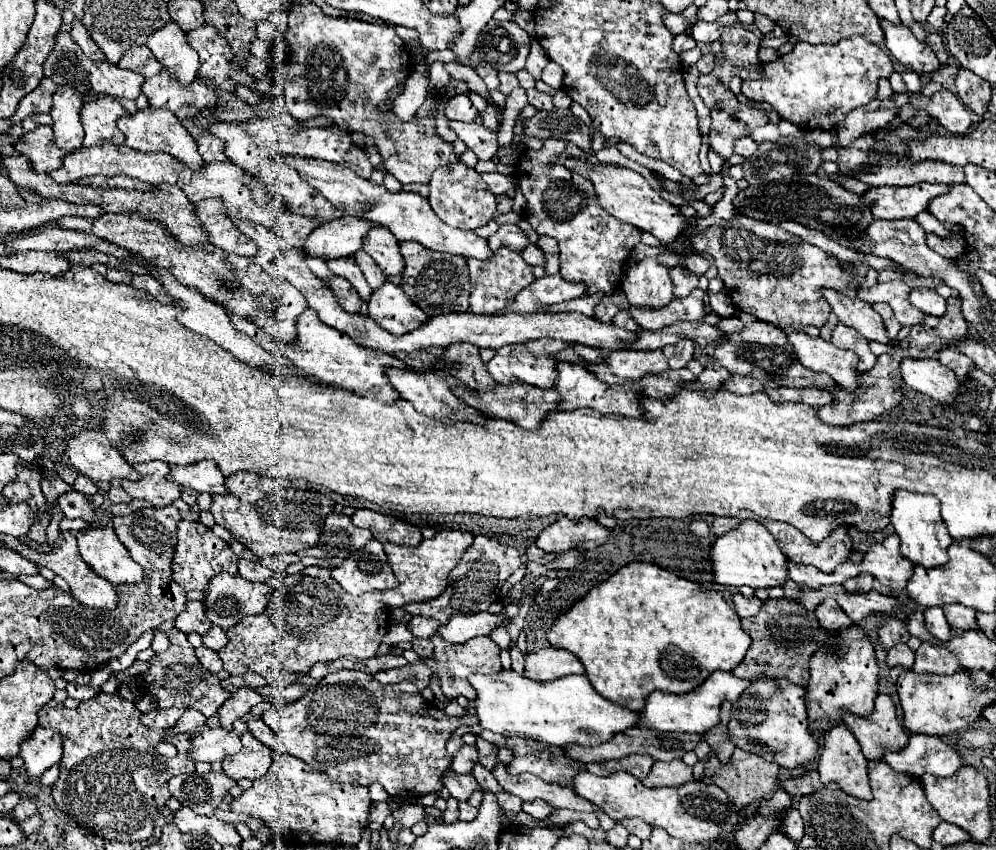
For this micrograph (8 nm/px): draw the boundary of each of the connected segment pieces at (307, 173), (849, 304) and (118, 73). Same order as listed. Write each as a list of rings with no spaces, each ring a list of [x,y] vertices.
[[[290,156],[286,158],[286,162],[290,166],[294,166],[300,174],[300,178],[304,182],[308,182],[316,192],[320,192],[330,204],[334,204],[336,208],[342,208],[344,214],[352,214],[358,218],[364,218],[372,224],[382,224],[388,226],[390,232],[398,238],[398,240],[414,240],[430,250],[438,250],[438,252],[448,252],[448,254],[460,254],[464,258],[480,258],[486,260],[486,256],[490,256],[490,248],[486,244],[484,238],[476,236],[474,232],[466,232],[466,230],[456,230],[450,228],[446,222],[442,222],[436,212],[430,208],[428,200],[422,198],[420,194],[414,192],[390,192],[386,190],[384,184],[374,184],[366,178],[360,178],[358,174],[354,174],[352,170],[334,164],[334,162],[326,162],[326,160],[316,160],[316,158],[298,158],[298,156]]]
[[[824,290],[822,294],[842,324],[858,330],[868,340],[890,342],[880,314],[868,302],[858,300],[858,298],[848,298],[846,294],[836,292],[836,290]]]
[[[60,30],[56,34],[56,44],[50,52],[50,56],[44,62],[44,76],[54,80],[58,86],[70,86],[76,92],[84,94],[96,94],[96,96],[112,96],[112,98],[138,98],[140,86],[144,78],[132,70],[122,70],[108,62],[94,62],[84,56],[84,52],[78,48],[78,44],[70,38],[68,32]]]

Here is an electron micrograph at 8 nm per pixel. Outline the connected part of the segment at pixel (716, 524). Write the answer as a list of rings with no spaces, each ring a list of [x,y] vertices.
[[[714,516],[712,518],[712,530],[716,536],[722,536],[724,530],[730,530],[738,524],[738,518],[724,518],[724,516]]]

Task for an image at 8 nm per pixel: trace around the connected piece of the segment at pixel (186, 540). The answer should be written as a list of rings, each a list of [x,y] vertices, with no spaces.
[[[180,522],[178,524],[178,544],[174,552],[174,580],[184,586],[186,592],[190,590],[206,590],[208,582],[220,574],[238,574],[238,556],[230,550],[230,544],[222,538],[214,536],[214,532],[204,526],[202,522]]]

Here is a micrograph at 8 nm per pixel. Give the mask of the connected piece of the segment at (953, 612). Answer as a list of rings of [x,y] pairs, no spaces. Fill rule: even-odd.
[[[946,606],[944,608],[946,620],[952,628],[958,630],[976,630],[980,632],[978,624],[976,624],[976,610],[974,608],[966,608],[966,606]]]

